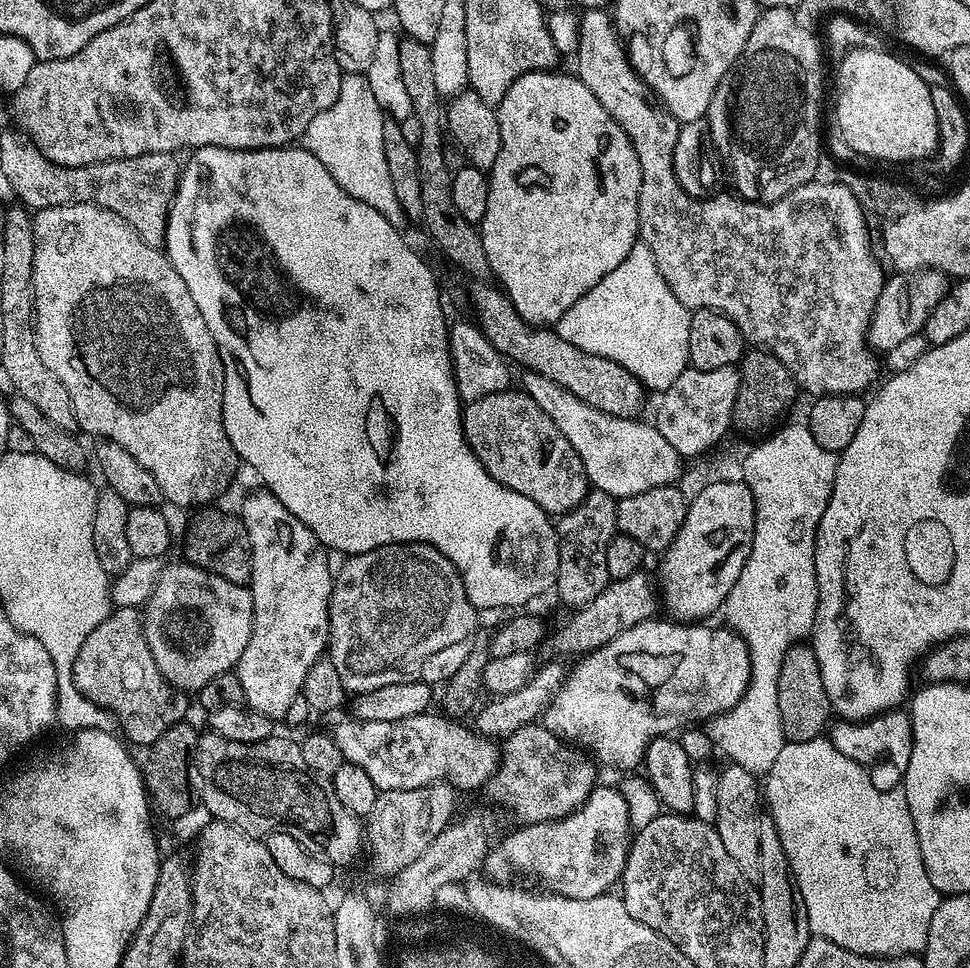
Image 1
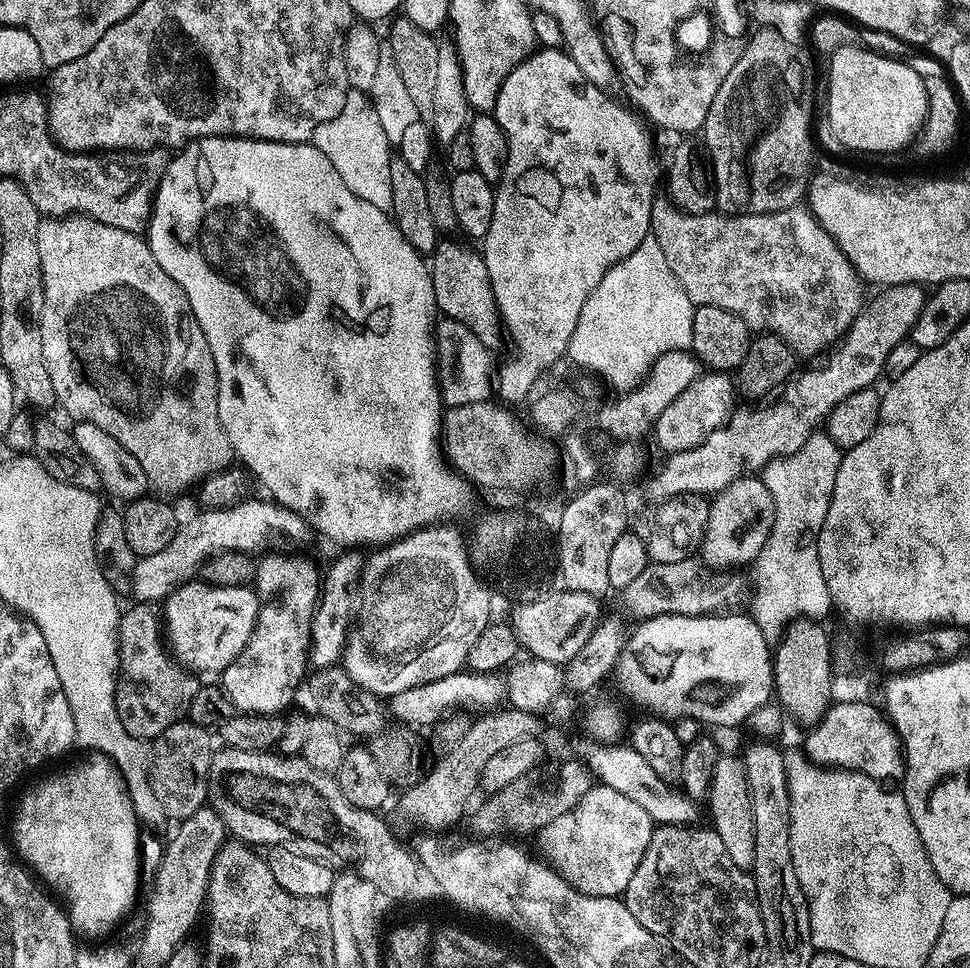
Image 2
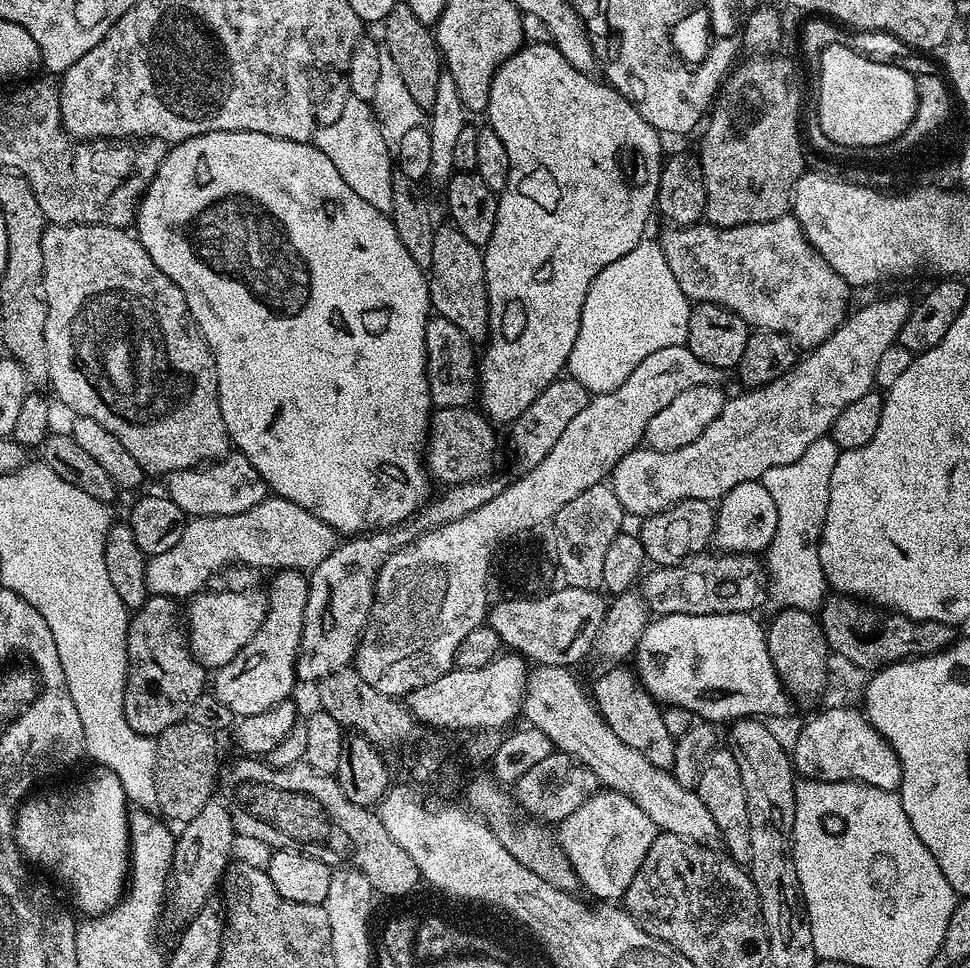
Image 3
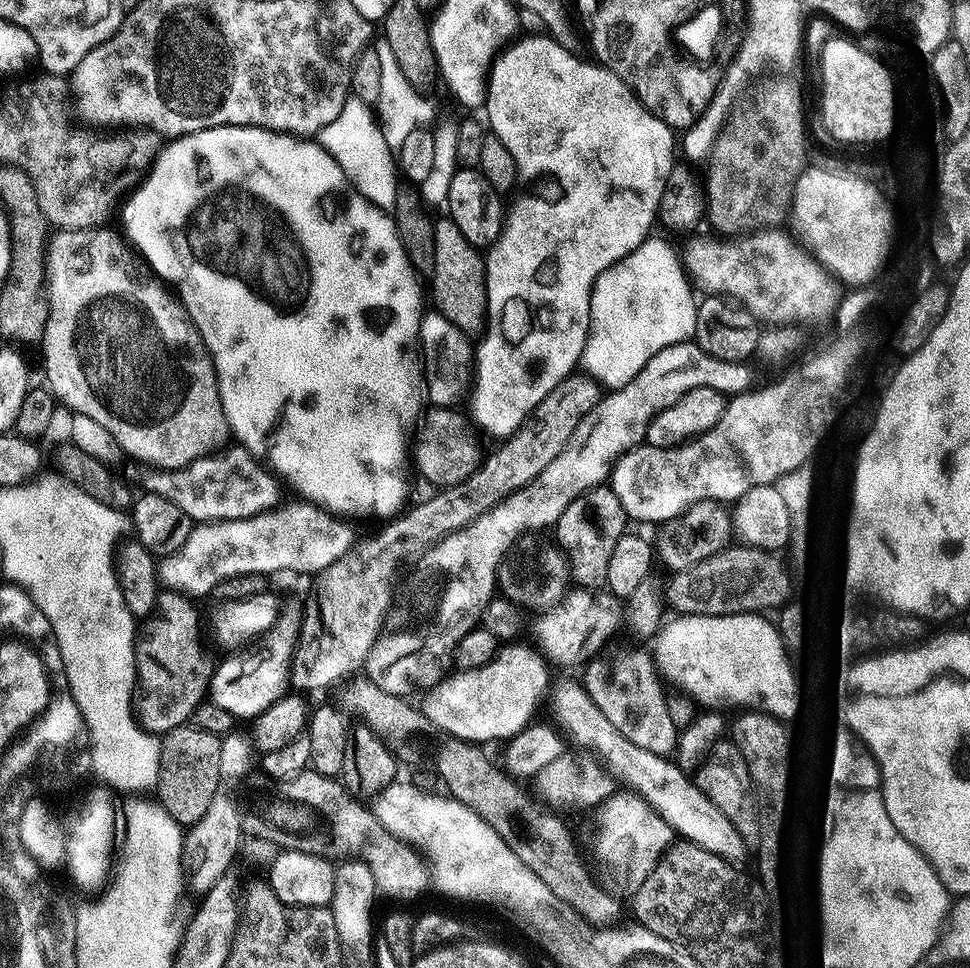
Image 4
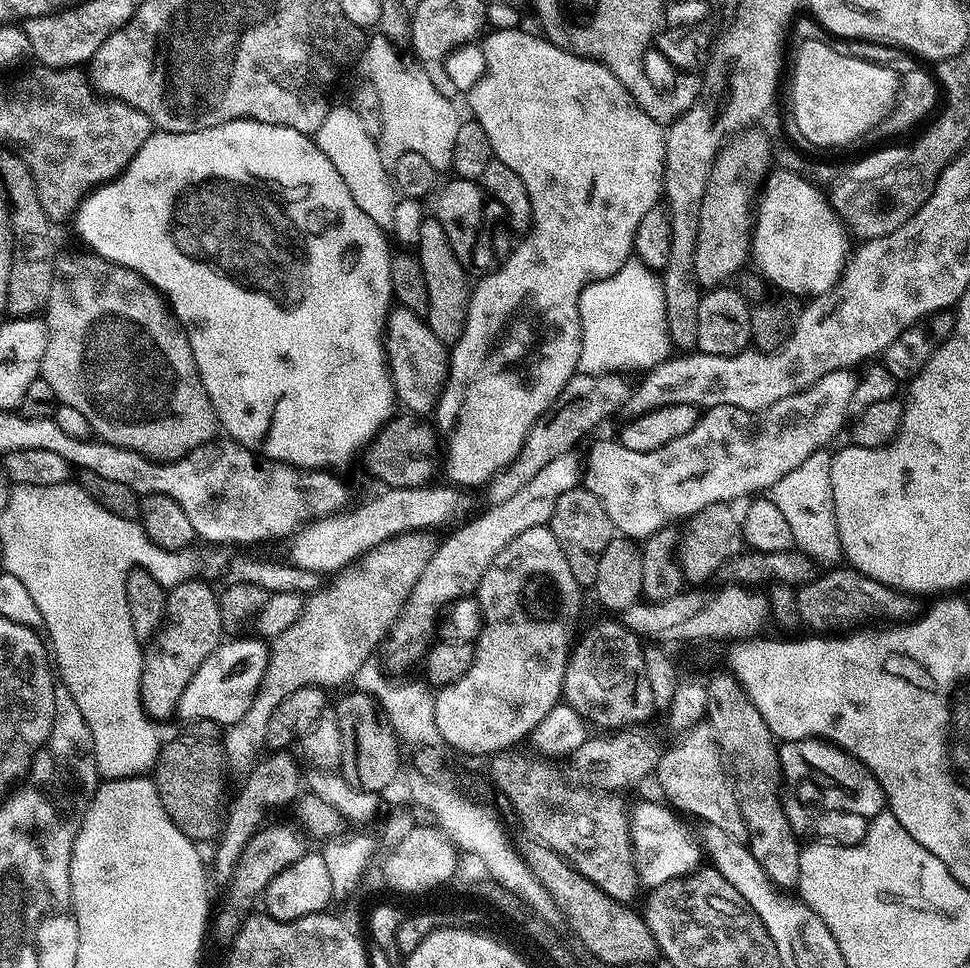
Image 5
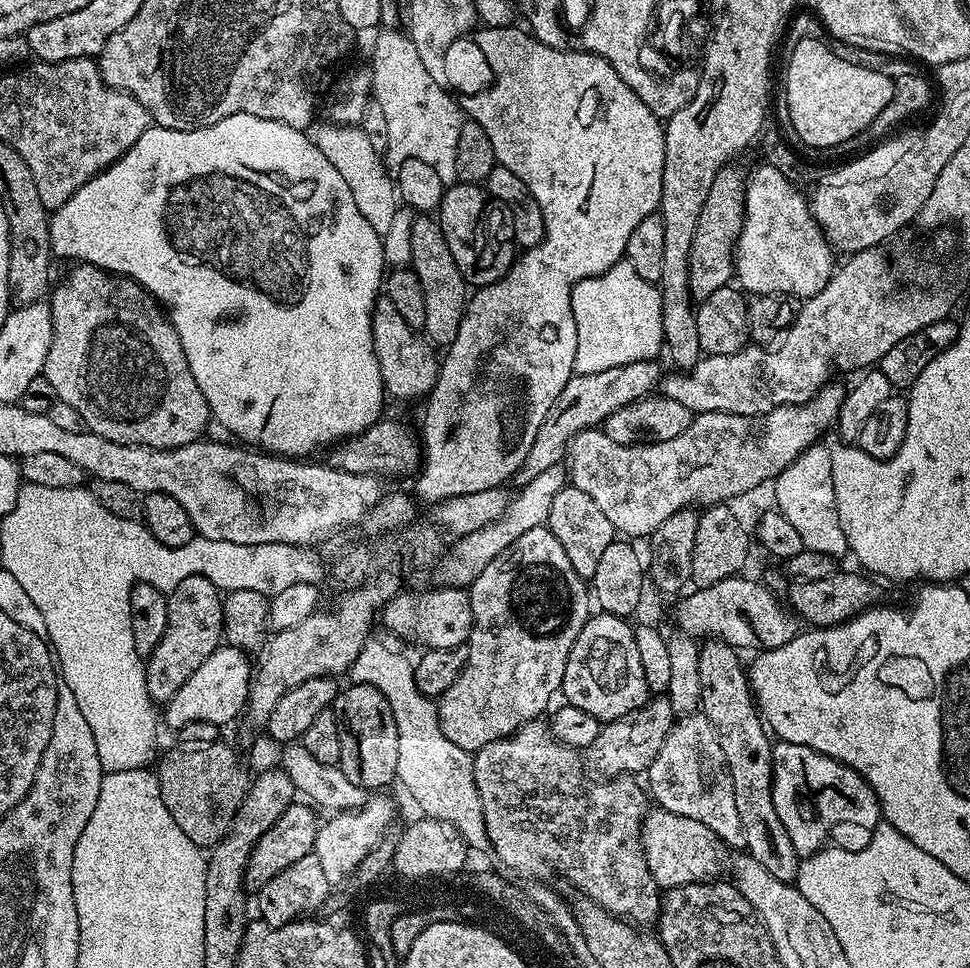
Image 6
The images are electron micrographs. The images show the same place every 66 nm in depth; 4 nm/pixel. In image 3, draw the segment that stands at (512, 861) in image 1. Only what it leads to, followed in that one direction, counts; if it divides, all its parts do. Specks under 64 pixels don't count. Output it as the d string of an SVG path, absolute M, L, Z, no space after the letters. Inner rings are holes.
M598 790L574 814L570 814L565 820L559 821L555 829L559 848L568 859L568 866L580 880L580 888L588 890L604 902L623 901L630 882L640 872L644 865L646 854L650 846L656 841L658 829L652 823L652 819L637 806L630 798L626 798L620 792L611 790Z

